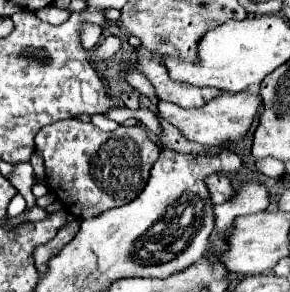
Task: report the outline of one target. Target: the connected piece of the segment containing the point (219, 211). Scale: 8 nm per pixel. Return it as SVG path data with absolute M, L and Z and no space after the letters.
M253 181L245 183L231 201L223 205L215 205L215 231L211 233L209 249L215 247L223 249L223 231L231 225L235 217L265 211L267 205L269 205L269 191Z

